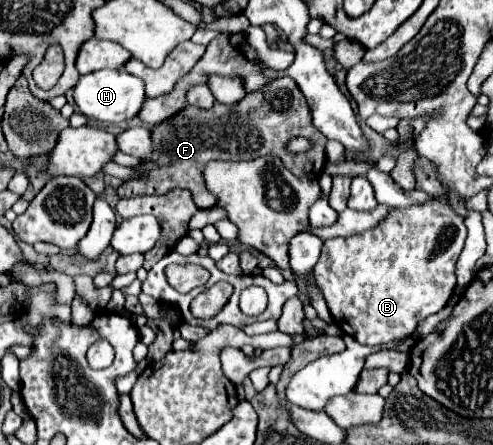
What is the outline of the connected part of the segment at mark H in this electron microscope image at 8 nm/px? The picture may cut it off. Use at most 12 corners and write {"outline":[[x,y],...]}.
{"outline":[[97,70],[73,88],[81,114],[97,122],[133,118],[143,80]]}

